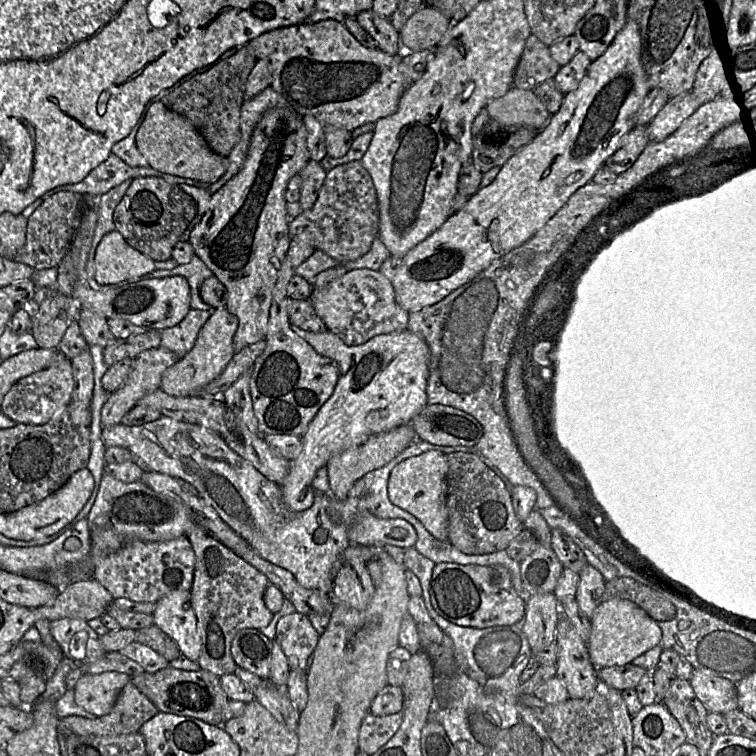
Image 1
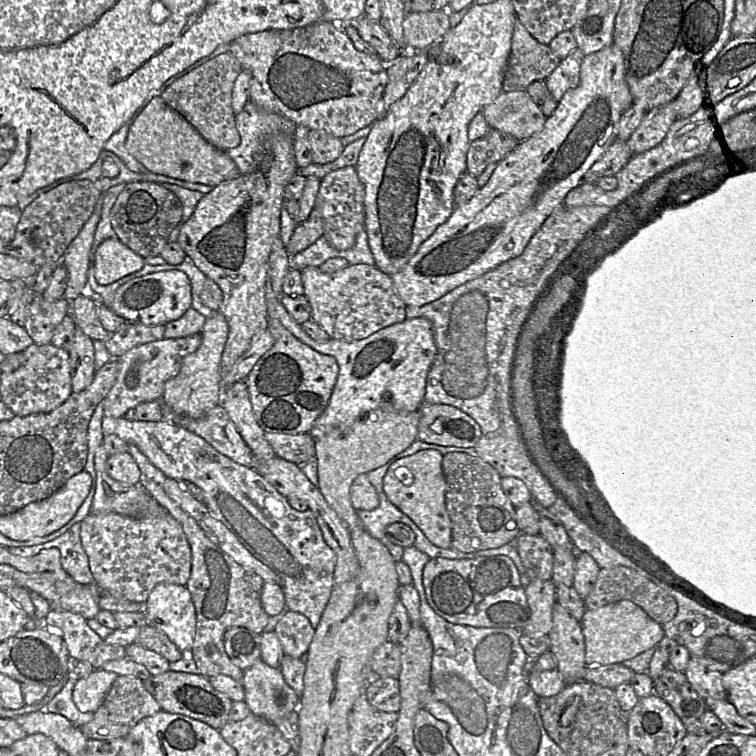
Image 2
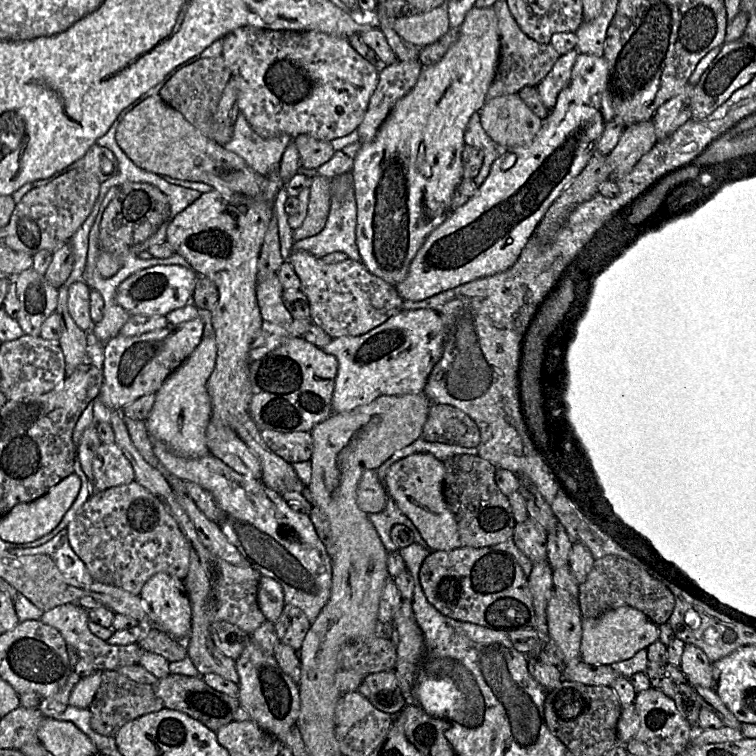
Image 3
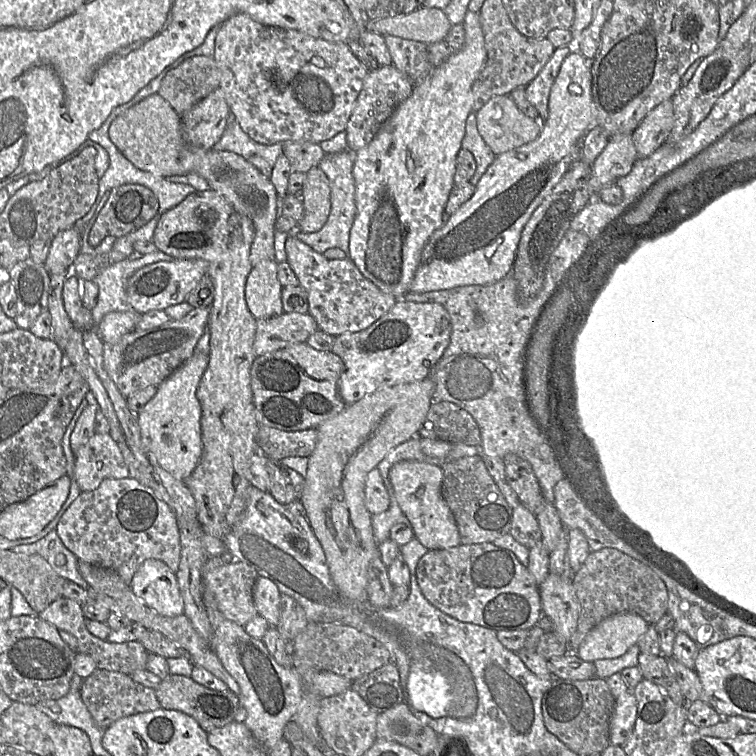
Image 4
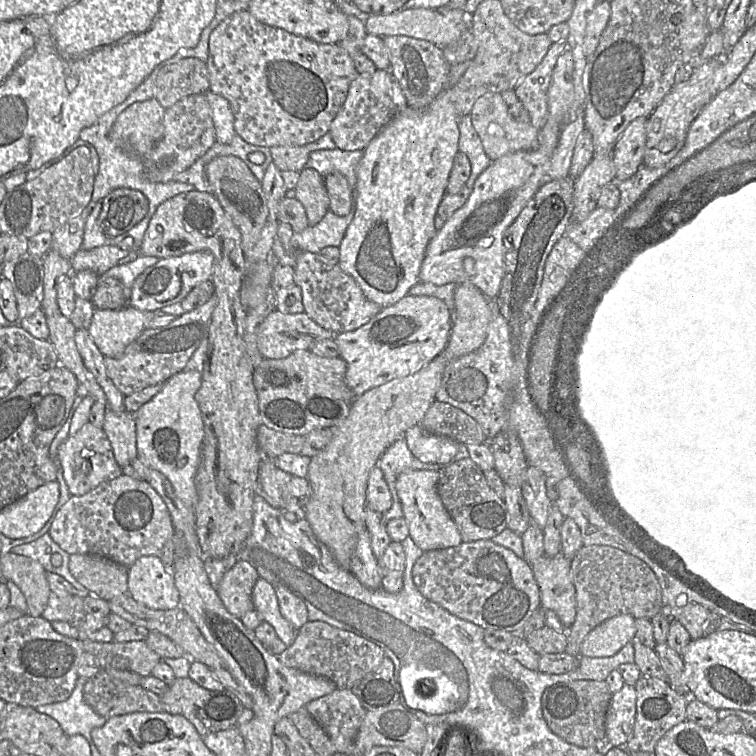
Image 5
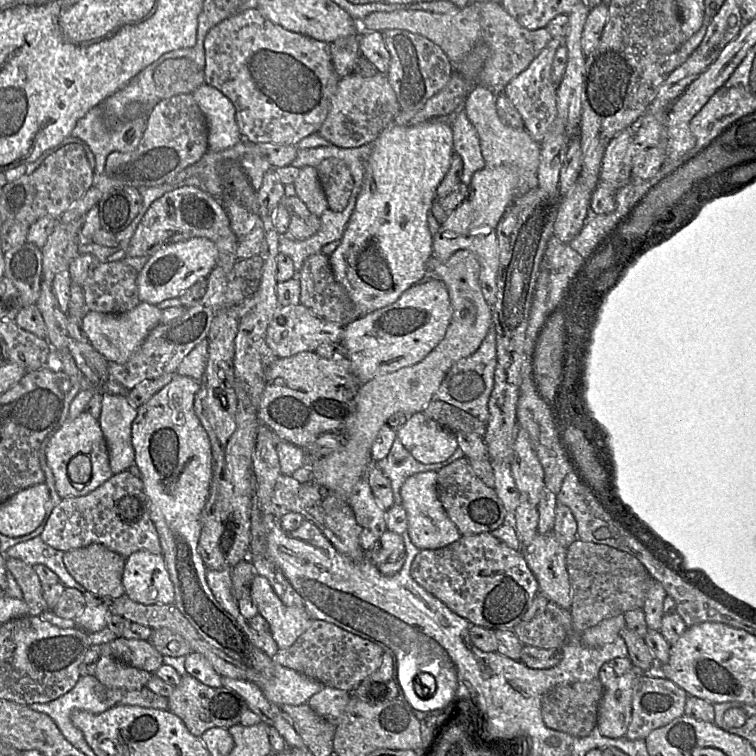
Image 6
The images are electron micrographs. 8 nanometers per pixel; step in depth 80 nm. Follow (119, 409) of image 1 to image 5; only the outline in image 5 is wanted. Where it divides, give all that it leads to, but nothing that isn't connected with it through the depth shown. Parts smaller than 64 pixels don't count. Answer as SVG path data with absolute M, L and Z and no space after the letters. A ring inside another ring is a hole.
M213 294L203 305L184 312L171 323L158 328L145 329L118 358L105 357L107 373L124 396L149 386L163 384L182 371L203 339L208 338L212 313L217 304Z

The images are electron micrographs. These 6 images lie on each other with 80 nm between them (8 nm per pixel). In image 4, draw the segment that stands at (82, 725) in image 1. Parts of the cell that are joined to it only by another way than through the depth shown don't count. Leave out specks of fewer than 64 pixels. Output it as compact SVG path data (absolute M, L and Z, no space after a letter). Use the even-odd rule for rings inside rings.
M97 669L83 680L81 698L94 722L103 729L121 718L162 708L155 689L135 682L130 675L108 670Z

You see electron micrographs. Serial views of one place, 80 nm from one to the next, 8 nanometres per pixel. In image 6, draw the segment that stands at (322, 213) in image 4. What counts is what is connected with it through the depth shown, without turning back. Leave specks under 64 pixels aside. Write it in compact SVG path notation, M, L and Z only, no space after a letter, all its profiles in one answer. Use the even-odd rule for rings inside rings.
M315 167L301 168L293 185L295 195L316 216L320 217L328 208L327 198Z

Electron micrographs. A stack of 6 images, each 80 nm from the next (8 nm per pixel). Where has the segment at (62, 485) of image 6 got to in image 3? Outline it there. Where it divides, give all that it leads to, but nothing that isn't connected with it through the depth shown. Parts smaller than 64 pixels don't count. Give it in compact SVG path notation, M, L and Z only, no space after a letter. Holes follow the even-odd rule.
M102 443L92 462L93 488L97 492L135 481L130 461L115 444Z

